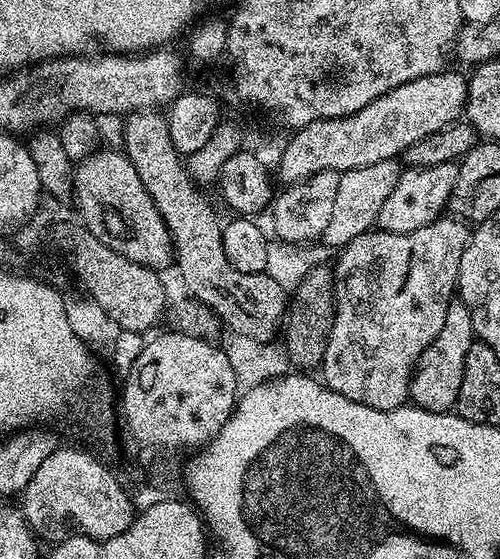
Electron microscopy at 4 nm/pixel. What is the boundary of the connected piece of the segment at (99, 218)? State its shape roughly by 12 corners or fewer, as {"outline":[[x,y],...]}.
{"outline":[[122,149],[75,166],[81,222],[156,272],[175,247]]}

